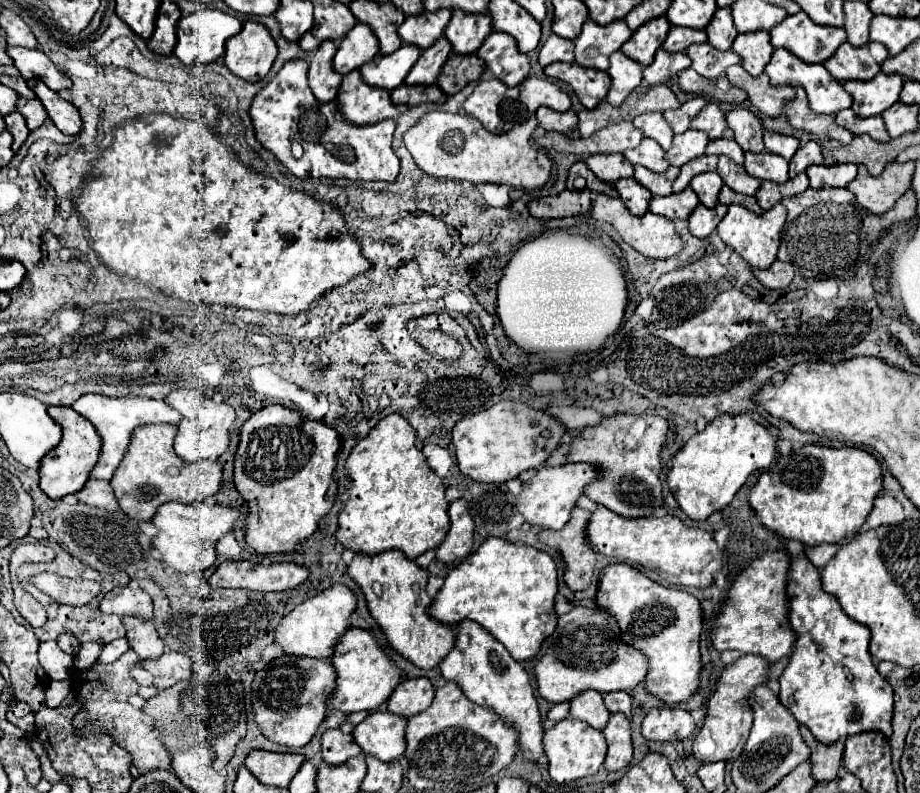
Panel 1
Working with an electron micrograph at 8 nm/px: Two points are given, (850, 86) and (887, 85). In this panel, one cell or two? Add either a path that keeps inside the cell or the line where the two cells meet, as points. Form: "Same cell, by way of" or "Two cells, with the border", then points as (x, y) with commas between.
Same cell, by way of (872, 94)

